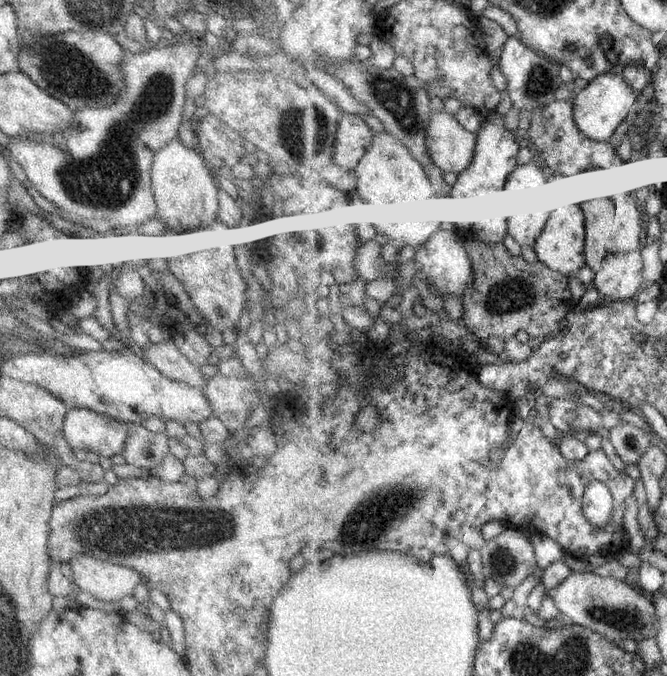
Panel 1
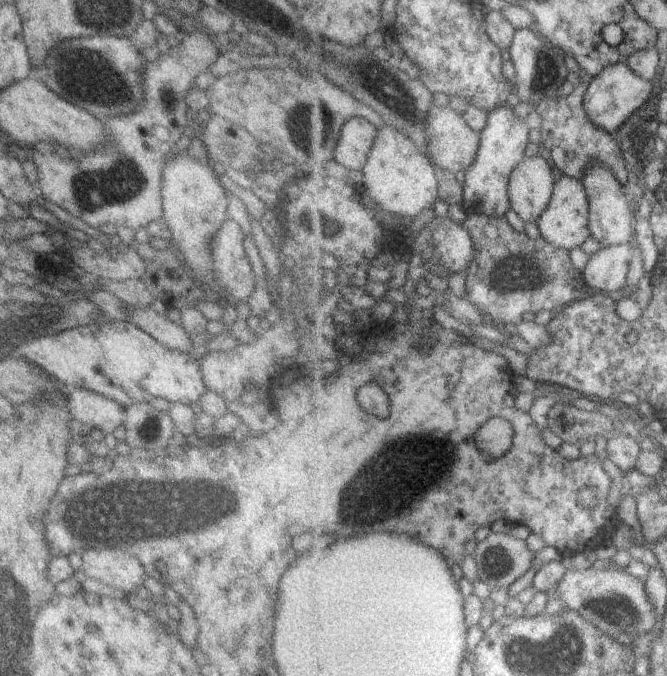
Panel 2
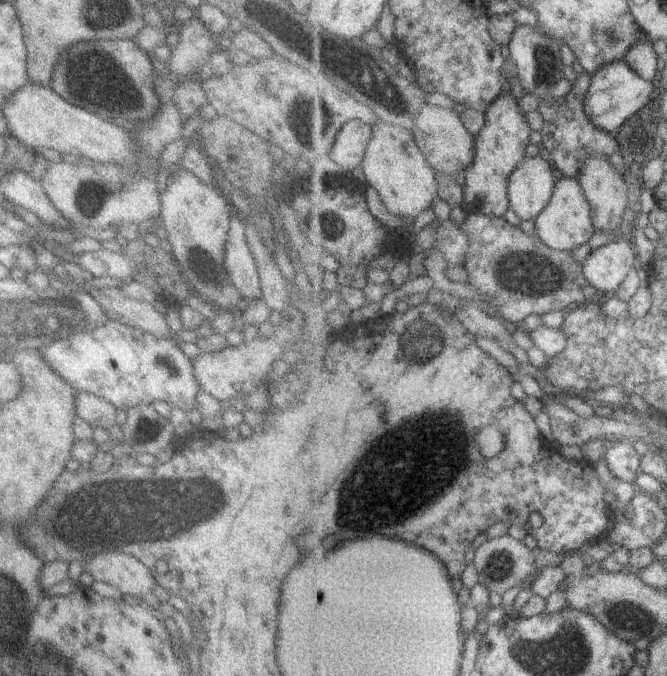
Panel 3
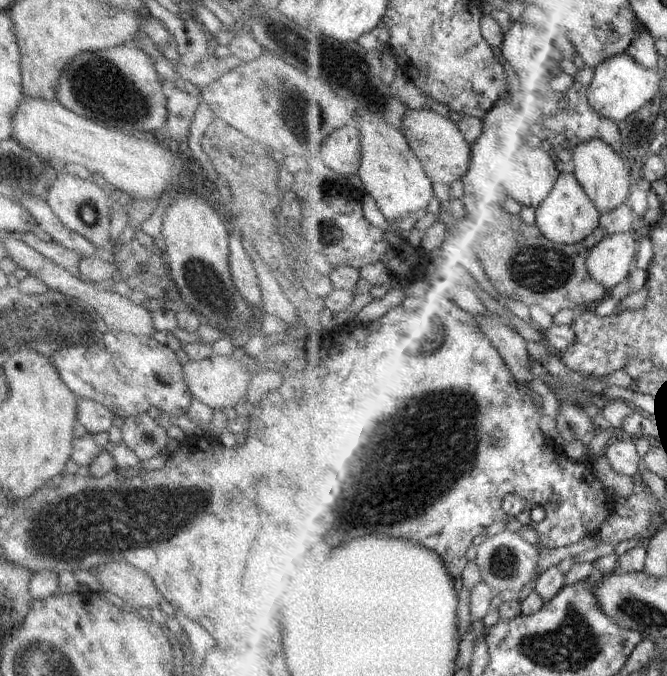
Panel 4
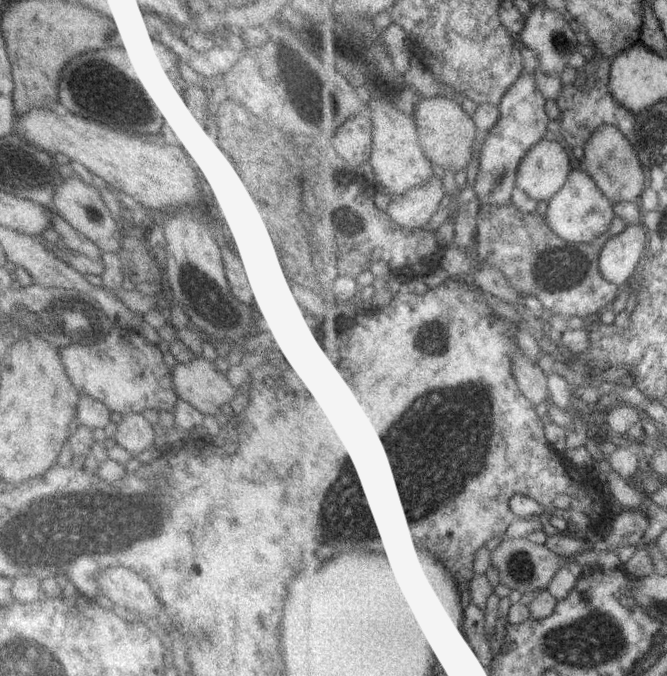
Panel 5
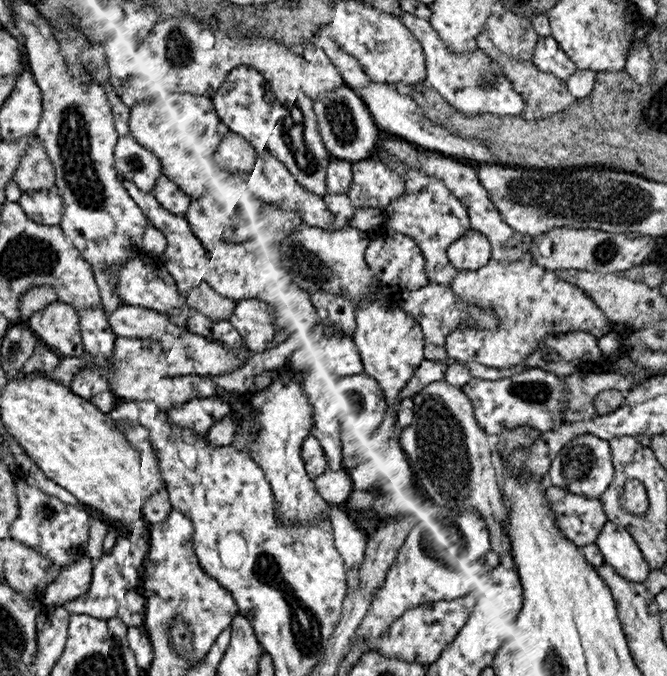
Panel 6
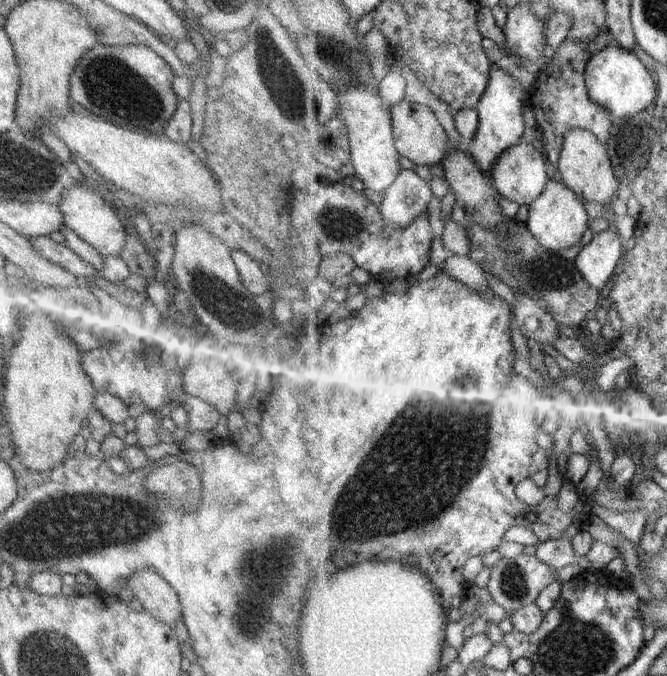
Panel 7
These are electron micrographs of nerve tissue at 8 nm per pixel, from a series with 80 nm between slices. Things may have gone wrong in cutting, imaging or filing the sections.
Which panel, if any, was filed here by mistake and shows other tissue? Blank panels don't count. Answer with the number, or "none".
6

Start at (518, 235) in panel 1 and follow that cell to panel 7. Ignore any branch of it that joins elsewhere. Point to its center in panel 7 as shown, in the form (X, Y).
(522, 175)

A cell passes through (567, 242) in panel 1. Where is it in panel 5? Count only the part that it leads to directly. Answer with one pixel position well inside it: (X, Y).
(582, 213)

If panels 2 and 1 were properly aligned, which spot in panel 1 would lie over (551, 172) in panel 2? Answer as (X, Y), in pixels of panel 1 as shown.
(544, 172)

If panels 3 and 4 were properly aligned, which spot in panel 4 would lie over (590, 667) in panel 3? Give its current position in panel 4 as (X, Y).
(593, 661)

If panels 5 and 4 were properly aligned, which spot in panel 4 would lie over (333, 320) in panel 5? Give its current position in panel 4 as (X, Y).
(317, 332)

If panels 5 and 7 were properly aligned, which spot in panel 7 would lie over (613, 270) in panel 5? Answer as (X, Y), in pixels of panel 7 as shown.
(593, 276)

